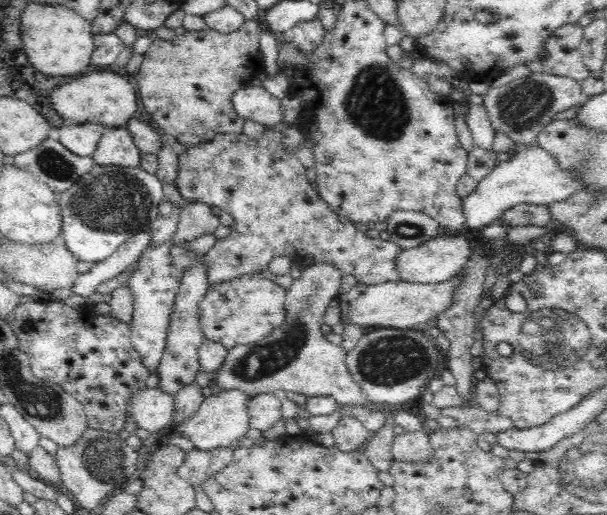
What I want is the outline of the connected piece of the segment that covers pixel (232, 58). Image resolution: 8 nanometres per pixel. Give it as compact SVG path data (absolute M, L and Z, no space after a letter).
M259 18L245 19L242 26L234 32L228 34L222 34L210 27L206 27L204 30L199 31L186 31L182 35L176 35L172 40L164 40L156 38L153 40L149 49L143 54L143 61L139 68L139 71L133 74L133 77L138 82L138 94L140 94L140 100L146 108L146 112L150 114L150 123L159 130L163 135L174 136L176 140L183 143L187 148L192 146L200 146L212 138L216 138L220 133L242 133L242 126L244 126L245 120L236 114L234 107L232 107L232 101L230 98L238 91L243 88L248 77L255 76L263 67L263 54L260 51L259 40L262 26L259 22Z

